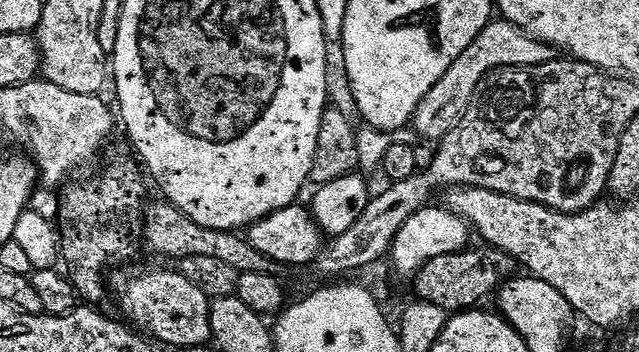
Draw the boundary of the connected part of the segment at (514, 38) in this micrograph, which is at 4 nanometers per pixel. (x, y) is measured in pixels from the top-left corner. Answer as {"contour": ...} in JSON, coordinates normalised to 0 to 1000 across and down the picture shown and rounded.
{"contour":[[[784,54],[768,57],[765,71],[745,99],[742,119],[695,202],[689,236],[664,270],[657,304],[648,318],[645,366],[656,378],[659,398],[667,406],[684,406],[714,361],[717,341],[732,315],[742,267],[748,259],[748,241],[765,207],[776,205],[789,190],[839,190],[869,170],[870,142],[862,128],[854,128],[836,105],[828,105],[817,82],[809,82],[798,60]]]}

